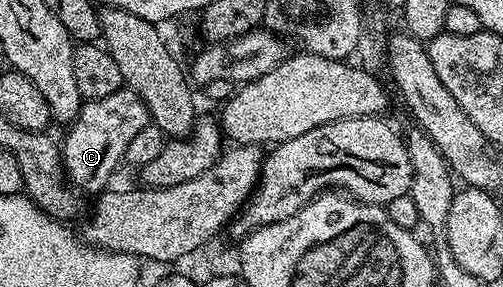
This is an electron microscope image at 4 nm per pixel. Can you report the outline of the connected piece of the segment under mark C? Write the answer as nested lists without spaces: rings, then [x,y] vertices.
[[[129,87],[116,90],[99,101],[86,101],[79,108],[77,117],[69,122],[66,138],[61,138],[62,163],[69,184],[75,190],[107,188],[110,176],[123,164],[128,143],[139,131],[151,124],[150,112],[137,93]]]

